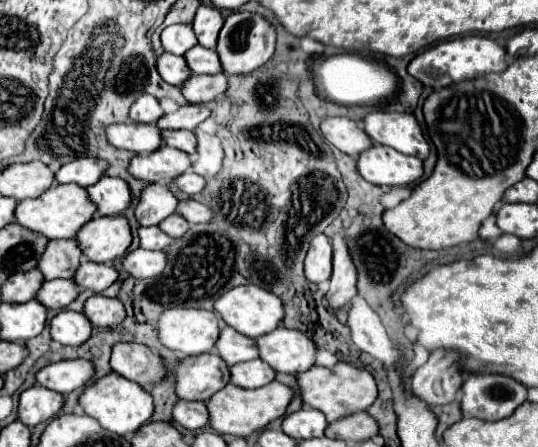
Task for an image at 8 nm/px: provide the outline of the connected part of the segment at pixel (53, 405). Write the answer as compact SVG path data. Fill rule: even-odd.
M33 385L31 389L25 389L19 397L19 421L35 427L55 417L61 411L63 403L65 399L61 393L41 385Z

